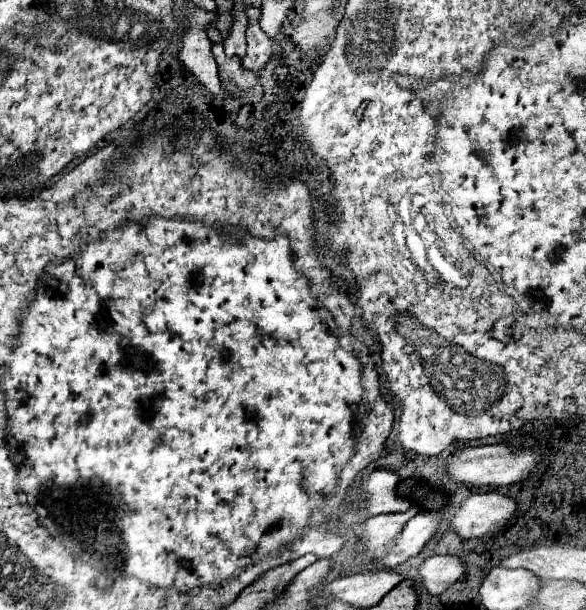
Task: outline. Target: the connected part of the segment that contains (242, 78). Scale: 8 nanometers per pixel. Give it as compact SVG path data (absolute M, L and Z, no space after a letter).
M218 43L212 47L212 51L214 51L214 59L218 63L220 77L222 77L224 85L226 85L226 89L230 93L234 93L236 97L244 97L246 93L250 93L254 89L254 85L258 83L258 73L246 71L242 67L242 59L226 57L224 47L218 45Z

